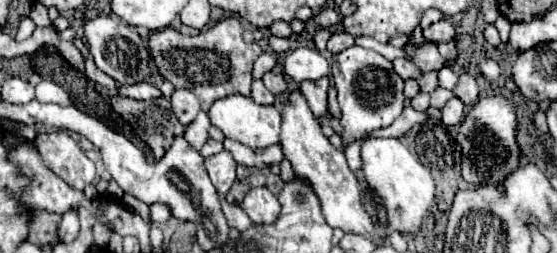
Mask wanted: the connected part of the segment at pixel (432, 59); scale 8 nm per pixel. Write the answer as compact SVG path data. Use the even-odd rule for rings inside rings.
M427 42L425 46L421 48L411 48L411 46L405 46L405 52L411 54L413 62L423 70L423 72L429 72L429 70L439 70L441 66L445 66L445 58L437 52L437 46Z

